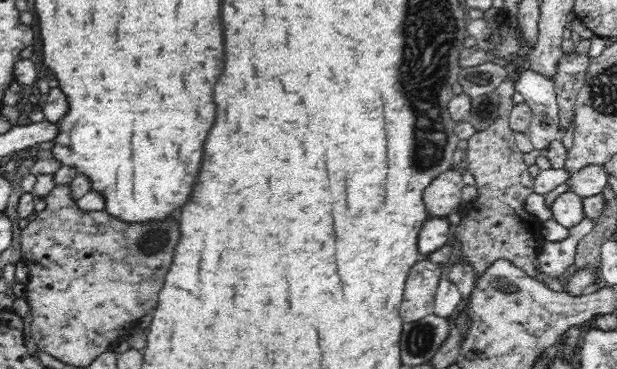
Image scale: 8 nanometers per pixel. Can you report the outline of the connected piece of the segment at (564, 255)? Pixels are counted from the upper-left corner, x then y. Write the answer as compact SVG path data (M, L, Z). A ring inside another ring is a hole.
M585 217L577 226L569 228L571 234L559 242L543 241L538 253L540 270L549 277L565 278L574 266L577 243L595 226L595 220Z

